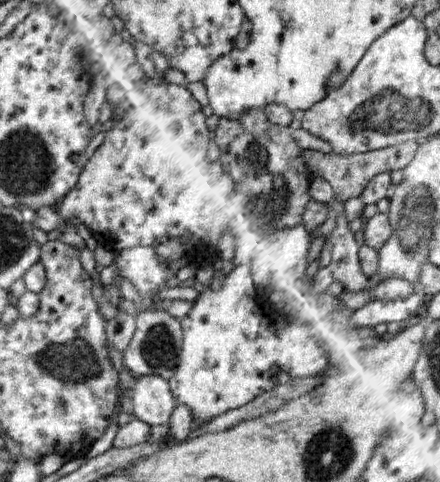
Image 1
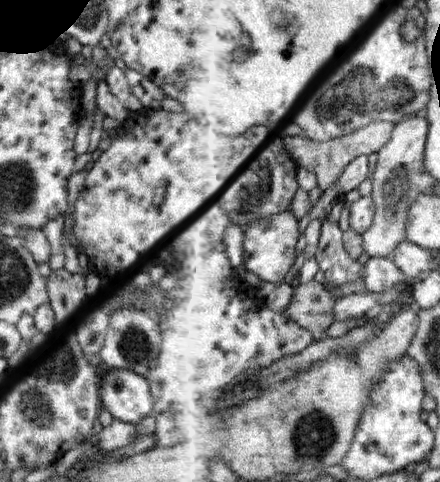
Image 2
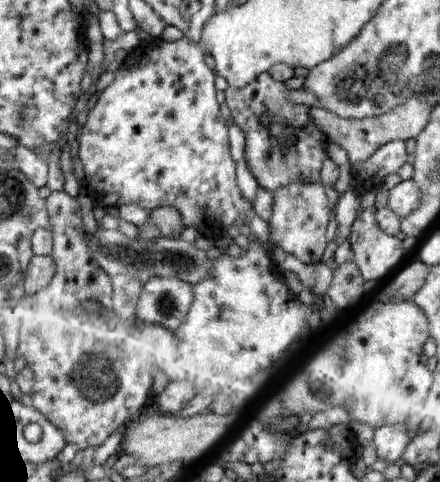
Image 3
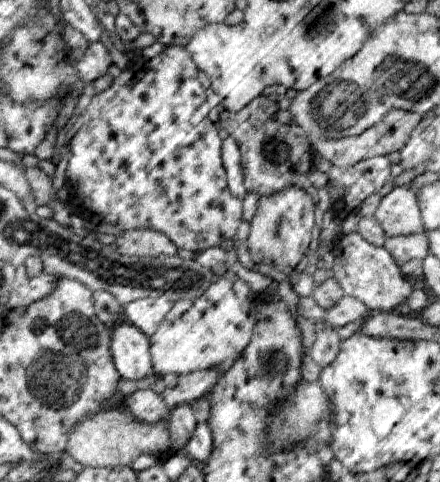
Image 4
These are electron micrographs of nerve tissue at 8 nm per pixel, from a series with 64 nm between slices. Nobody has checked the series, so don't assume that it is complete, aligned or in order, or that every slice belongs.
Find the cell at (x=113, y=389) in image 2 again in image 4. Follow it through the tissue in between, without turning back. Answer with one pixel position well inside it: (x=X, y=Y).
(x=132, y=349)

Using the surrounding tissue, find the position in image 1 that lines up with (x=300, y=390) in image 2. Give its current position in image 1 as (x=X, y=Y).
(x=313, y=409)

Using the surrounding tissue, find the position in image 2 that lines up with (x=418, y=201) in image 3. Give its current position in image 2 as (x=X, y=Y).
(x=377, y=217)

